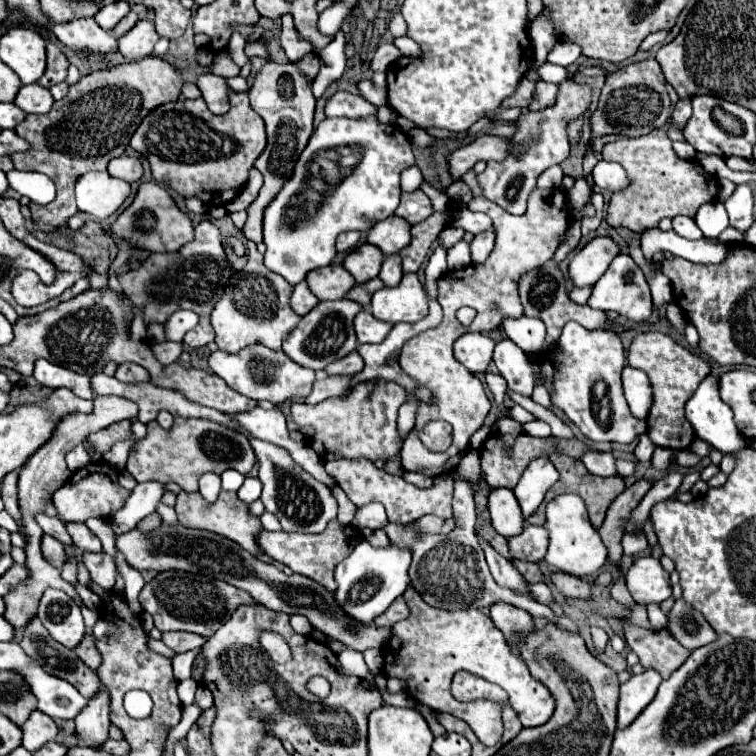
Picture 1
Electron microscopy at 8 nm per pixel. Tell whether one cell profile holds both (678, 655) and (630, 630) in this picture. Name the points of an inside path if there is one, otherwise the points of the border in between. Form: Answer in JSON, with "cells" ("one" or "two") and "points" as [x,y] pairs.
{"cells":"one","points":[[654,644]]}

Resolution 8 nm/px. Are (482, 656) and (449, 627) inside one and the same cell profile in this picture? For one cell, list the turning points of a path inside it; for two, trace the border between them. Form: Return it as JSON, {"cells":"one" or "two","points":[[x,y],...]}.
{"cells":"one","points":[[466,642]]}

